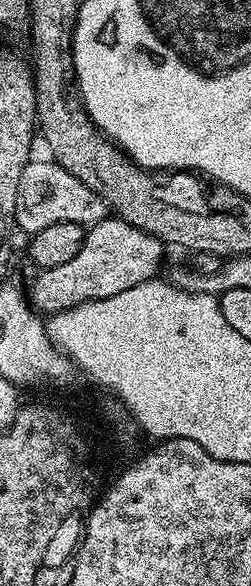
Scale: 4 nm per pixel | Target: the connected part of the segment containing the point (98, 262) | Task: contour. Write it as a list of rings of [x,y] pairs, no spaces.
[[[117,218],[101,220],[86,228],[86,237],[80,251],[69,262],[64,262],[64,266],[43,268],[37,273],[34,285],[28,288],[28,299],[39,313],[53,314],[62,311],[63,308],[74,308],[85,300],[112,298],[112,294],[120,294],[120,290],[132,290],[132,286],[140,286],[155,279],[159,275],[158,267],[162,264],[162,251],[162,241],[157,240],[152,234]]]

